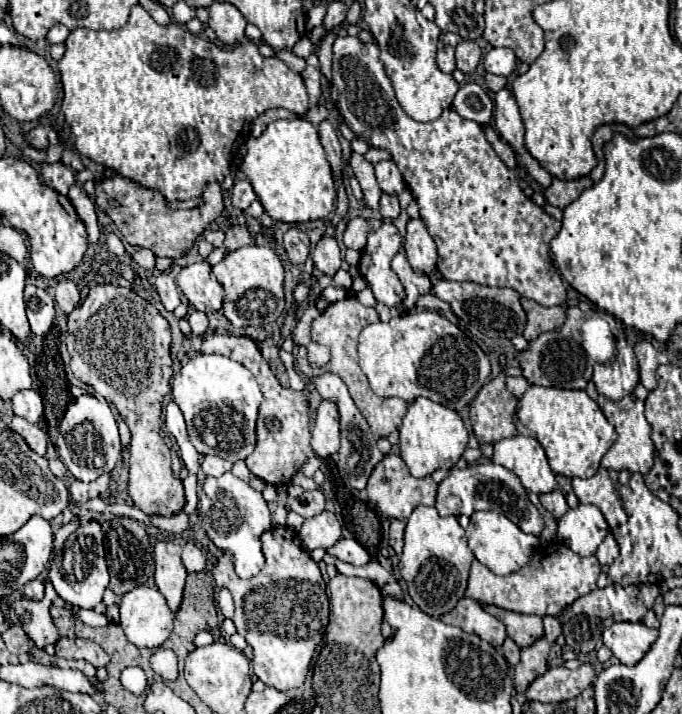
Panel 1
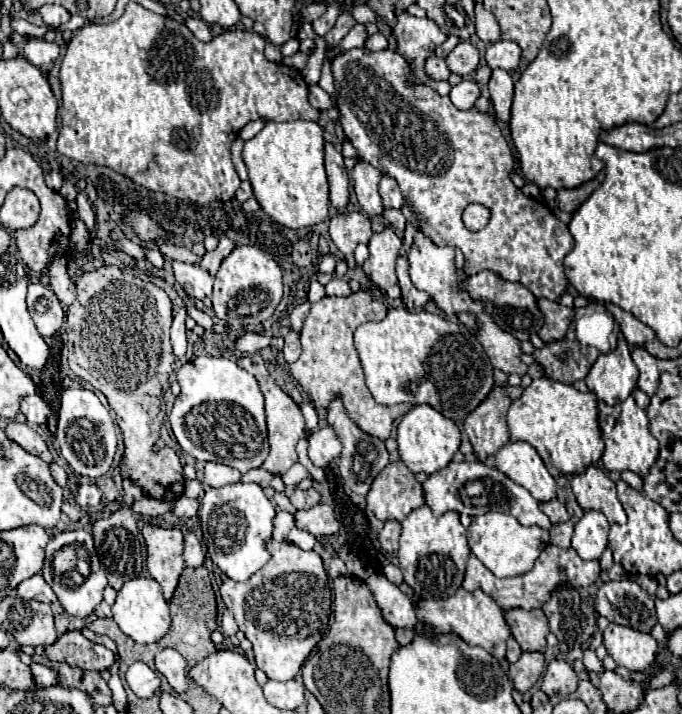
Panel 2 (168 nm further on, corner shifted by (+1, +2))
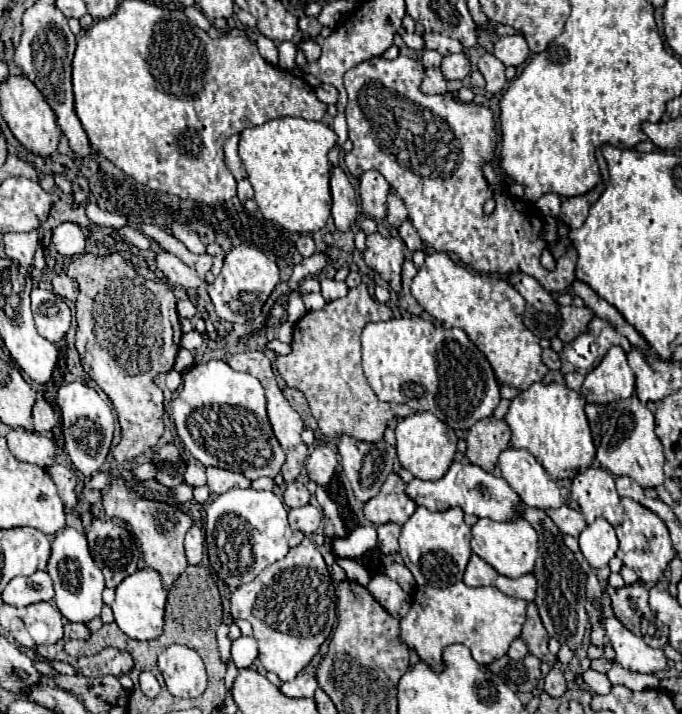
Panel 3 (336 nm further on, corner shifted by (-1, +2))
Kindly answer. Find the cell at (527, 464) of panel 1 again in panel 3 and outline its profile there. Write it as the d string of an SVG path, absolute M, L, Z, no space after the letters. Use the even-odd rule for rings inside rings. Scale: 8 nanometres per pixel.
M508 447L498 459L498 467L526 505L538 509L556 509L562 505L558 485L528 451Z

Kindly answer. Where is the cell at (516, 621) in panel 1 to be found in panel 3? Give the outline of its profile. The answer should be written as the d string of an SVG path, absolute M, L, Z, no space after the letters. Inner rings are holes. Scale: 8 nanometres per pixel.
M530 603L528 607L528 621L524 623L522 629L522 641L526 643L528 651L532 655L536 655L540 661L550 661L550 651L548 651L548 633L542 625L542 619L538 617L538 609L534 603Z

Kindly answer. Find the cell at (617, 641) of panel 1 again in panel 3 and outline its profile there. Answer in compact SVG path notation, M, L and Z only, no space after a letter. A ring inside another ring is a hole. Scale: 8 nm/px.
M616 617L602 619L602 627L610 639L612 649L616 651L616 663L624 669L638 673L660 673L666 669L666 655L660 649L652 649L640 637L630 633Z

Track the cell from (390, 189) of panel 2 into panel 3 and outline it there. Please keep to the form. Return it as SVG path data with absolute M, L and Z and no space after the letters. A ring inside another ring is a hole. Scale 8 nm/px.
M390 193L388 195L388 217L386 217L386 221L394 229L398 229L398 225L402 225L406 219L408 219L408 213L406 213L406 207L404 207L402 199L398 195Z

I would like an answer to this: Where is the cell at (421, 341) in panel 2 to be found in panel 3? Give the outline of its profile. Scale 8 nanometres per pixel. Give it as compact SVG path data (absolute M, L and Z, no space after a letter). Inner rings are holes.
M422 317L390 319L380 323L368 323L362 331L362 367L364 375L380 401L406 403L414 411L434 413L440 421L454 431L466 431L476 421L490 417L500 403L500 387L488 359L476 349L462 329L442 329L434 321Z

